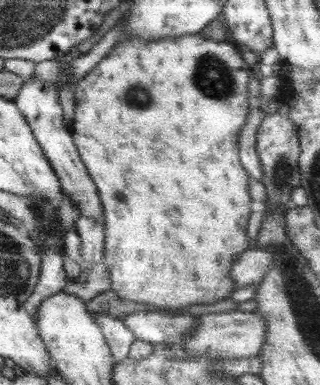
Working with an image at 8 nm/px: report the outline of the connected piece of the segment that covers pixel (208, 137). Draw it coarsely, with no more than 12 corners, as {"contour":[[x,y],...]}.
{"contour":[[117,43],[73,89],[110,289],[215,303],[249,249],[250,66]]}

